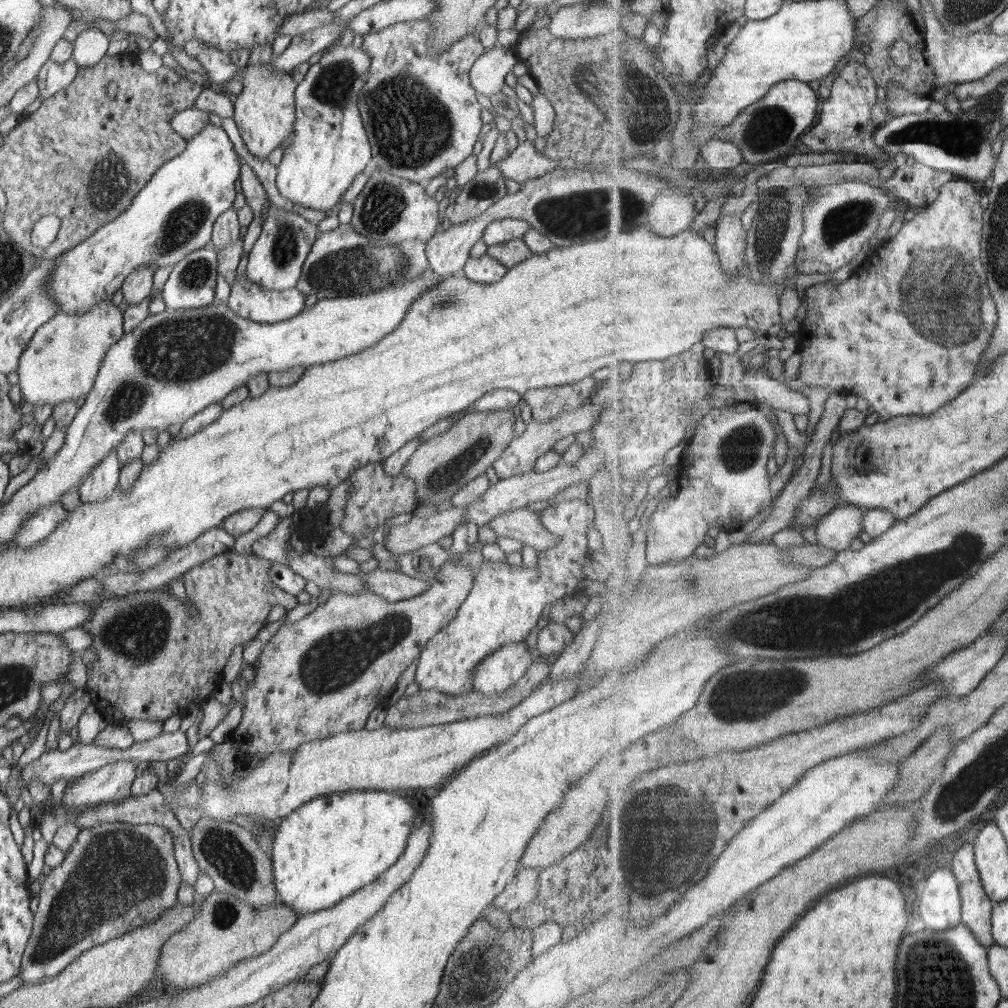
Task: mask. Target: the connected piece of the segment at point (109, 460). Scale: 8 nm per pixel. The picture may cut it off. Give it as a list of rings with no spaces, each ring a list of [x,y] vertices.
[[[113,450],[97,467],[81,482],[78,493],[83,502],[100,502],[106,500],[119,484],[121,464],[117,453]]]

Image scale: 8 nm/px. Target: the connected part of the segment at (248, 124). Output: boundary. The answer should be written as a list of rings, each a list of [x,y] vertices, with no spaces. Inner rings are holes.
[[[271,60],[262,65],[248,62],[244,68],[240,68],[238,76],[241,76],[243,85],[238,87],[240,94],[233,102],[232,119],[235,120],[250,154],[258,158],[268,159],[270,152],[280,148],[280,144],[293,132],[296,118],[295,88],[298,83],[290,74],[291,72],[273,70]]]

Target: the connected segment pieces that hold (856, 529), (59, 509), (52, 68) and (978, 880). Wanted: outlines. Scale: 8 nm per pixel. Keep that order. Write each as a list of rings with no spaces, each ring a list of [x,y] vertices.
[[[852,502],[835,508],[830,515],[821,520],[822,524],[817,528],[818,543],[840,552],[850,549],[860,532],[866,531],[865,512],[868,509]]]
[[[61,502],[39,508],[22,523],[15,543],[20,548],[34,548],[56,530],[57,524],[61,524],[68,517],[68,512]]]
[[[48,59],[39,70],[37,85],[42,98],[48,98],[65,89],[78,74],[79,66],[68,59],[64,64],[58,64]]]
[[[975,843],[968,844],[964,846],[958,856],[956,856],[956,862],[954,866],[951,866],[952,870],[957,874],[960,879],[960,884],[962,885],[963,899],[964,899],[964,923],[968,923],[970,928],[980,937],[988,947],[993,947],[998,944],[995,932],[994,932],[994,919],[996,902],[987,891],[984,884],[984,879],[980,871],[978,860],[977,860],[977,850]]]

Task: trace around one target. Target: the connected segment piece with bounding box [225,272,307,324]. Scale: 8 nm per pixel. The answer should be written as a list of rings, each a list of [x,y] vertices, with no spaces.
[[[236,272],[236,277],[230,283],[230,298],[226,305],[240,318],[256,321],[257,323],[275,323],[292,319],[304,309],[306,297],[303,292],[294,287],[286,290],[266,290],[254,283],[248,281],[245,272],[245,278],[240,278]]]

